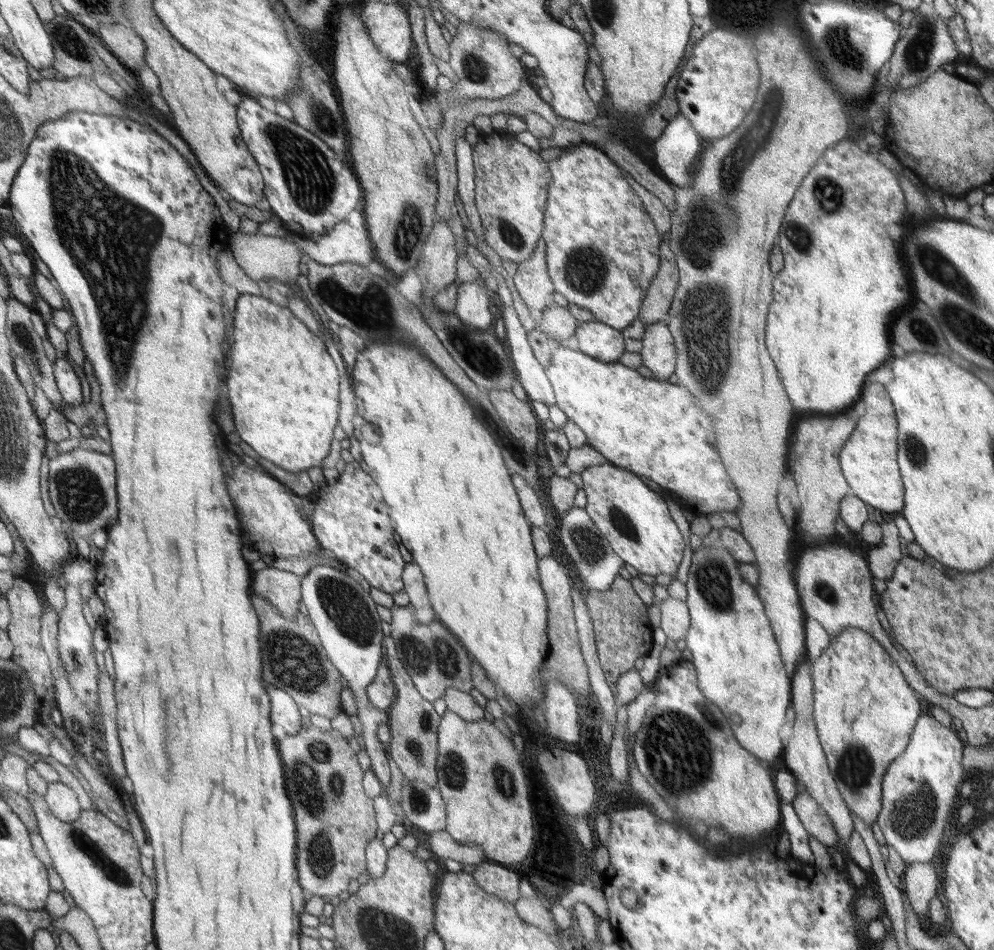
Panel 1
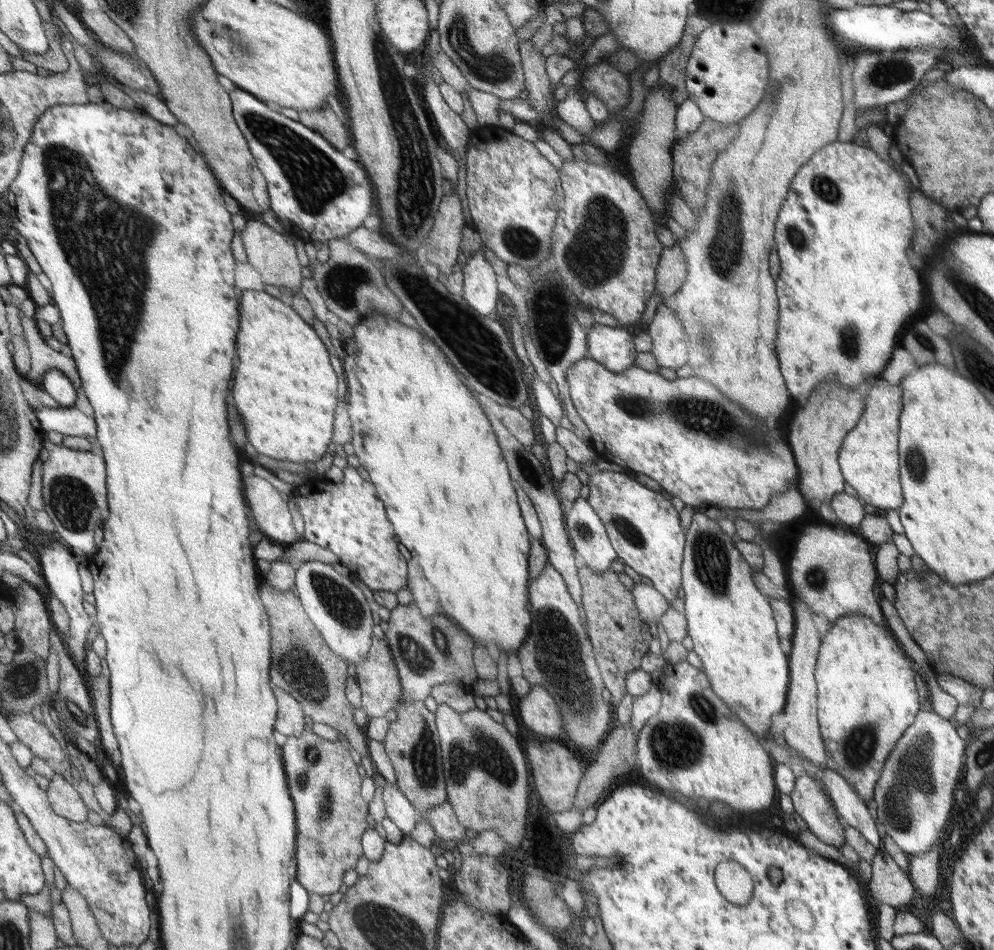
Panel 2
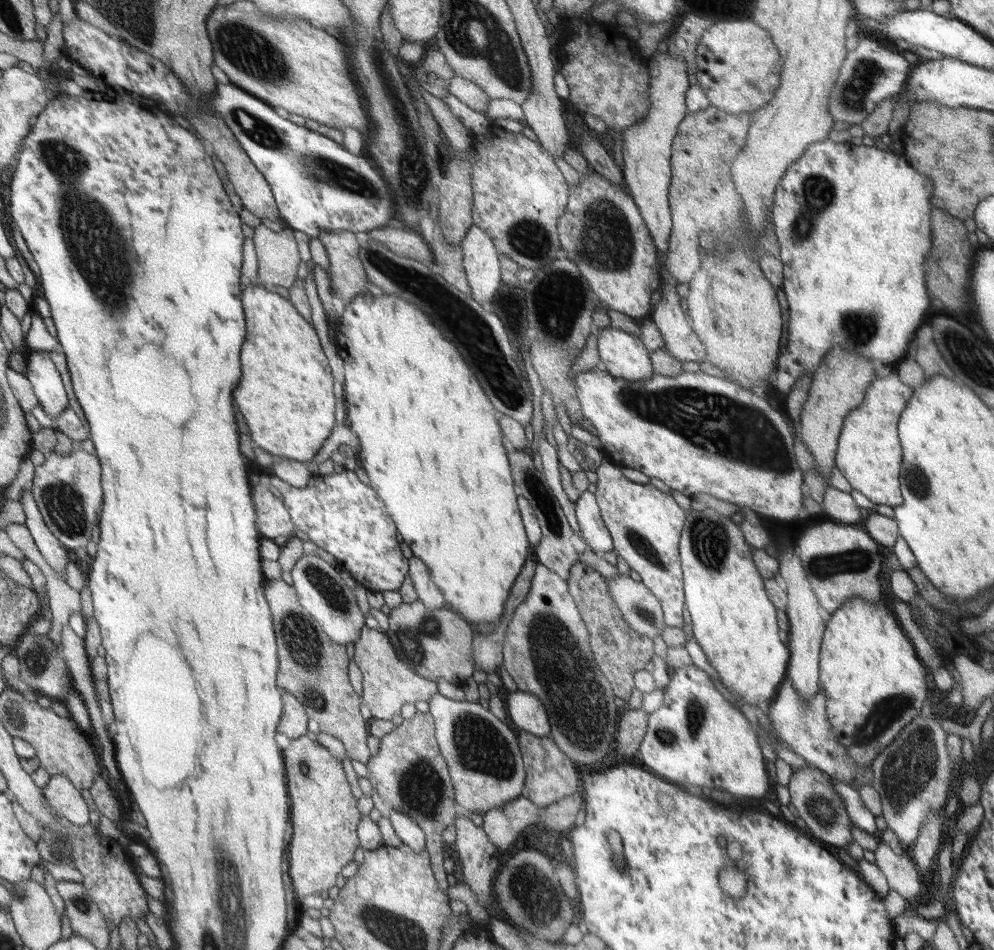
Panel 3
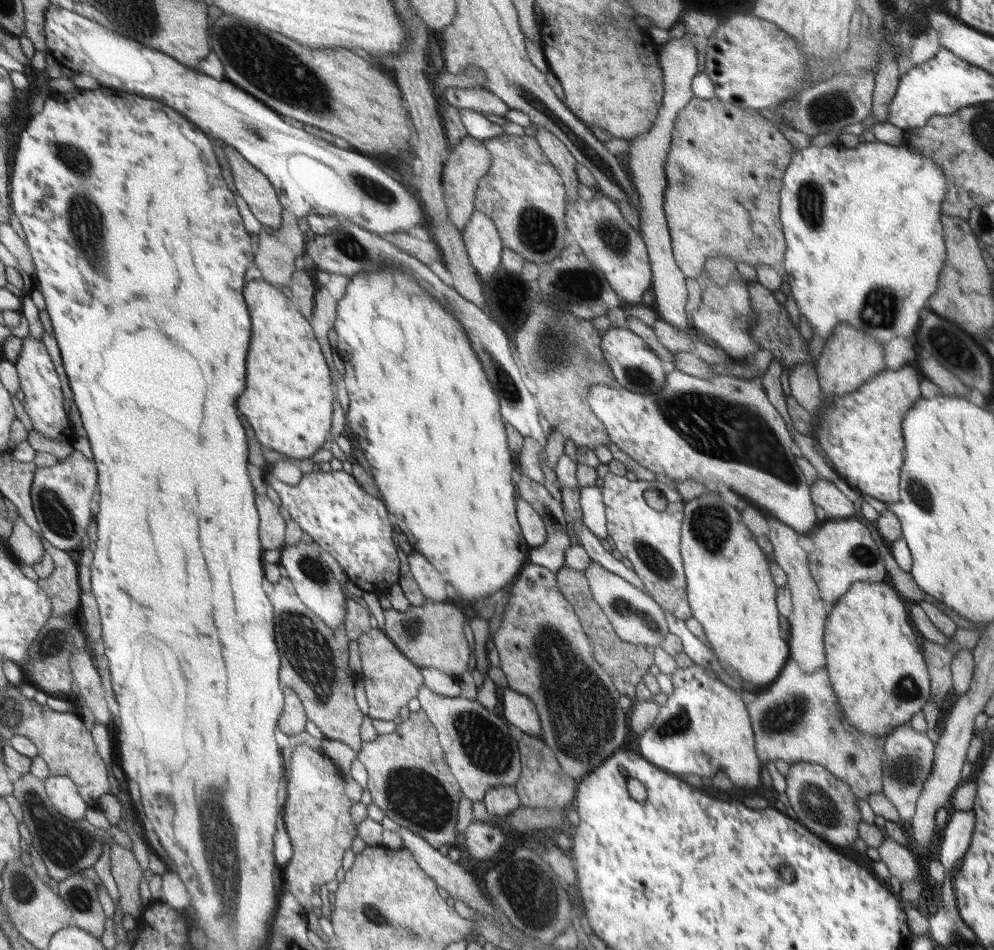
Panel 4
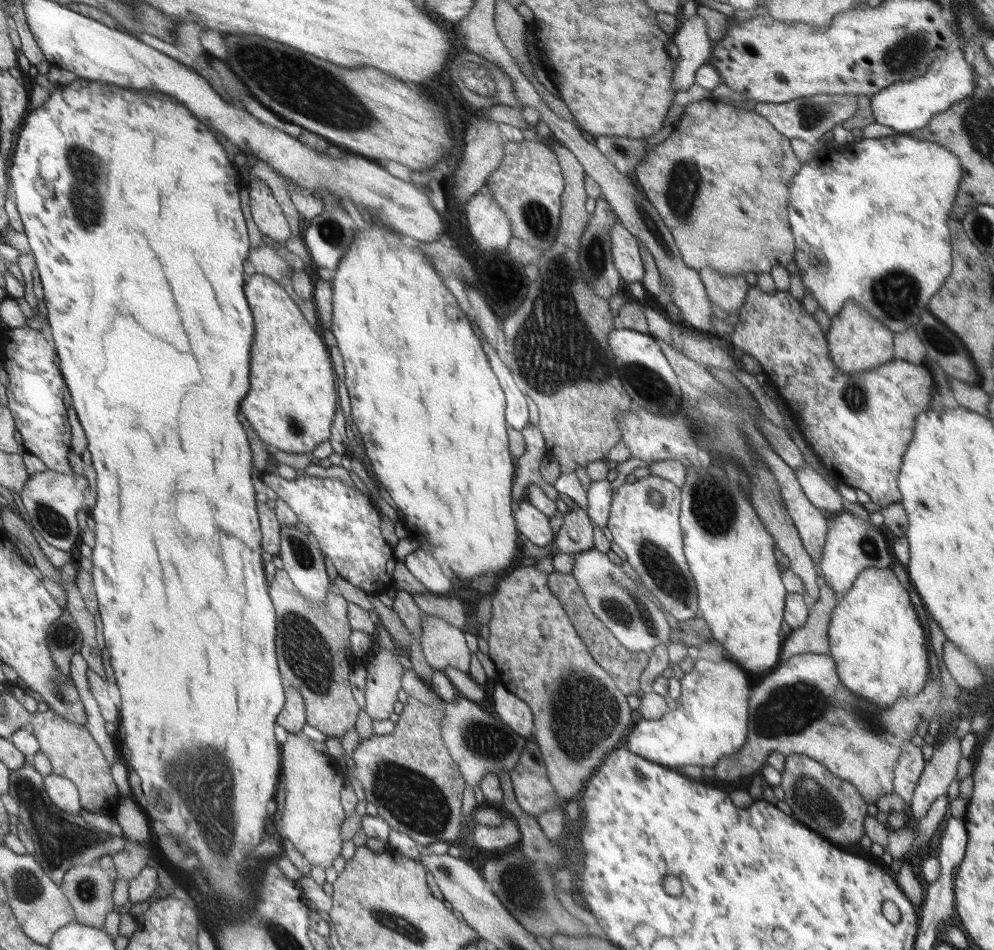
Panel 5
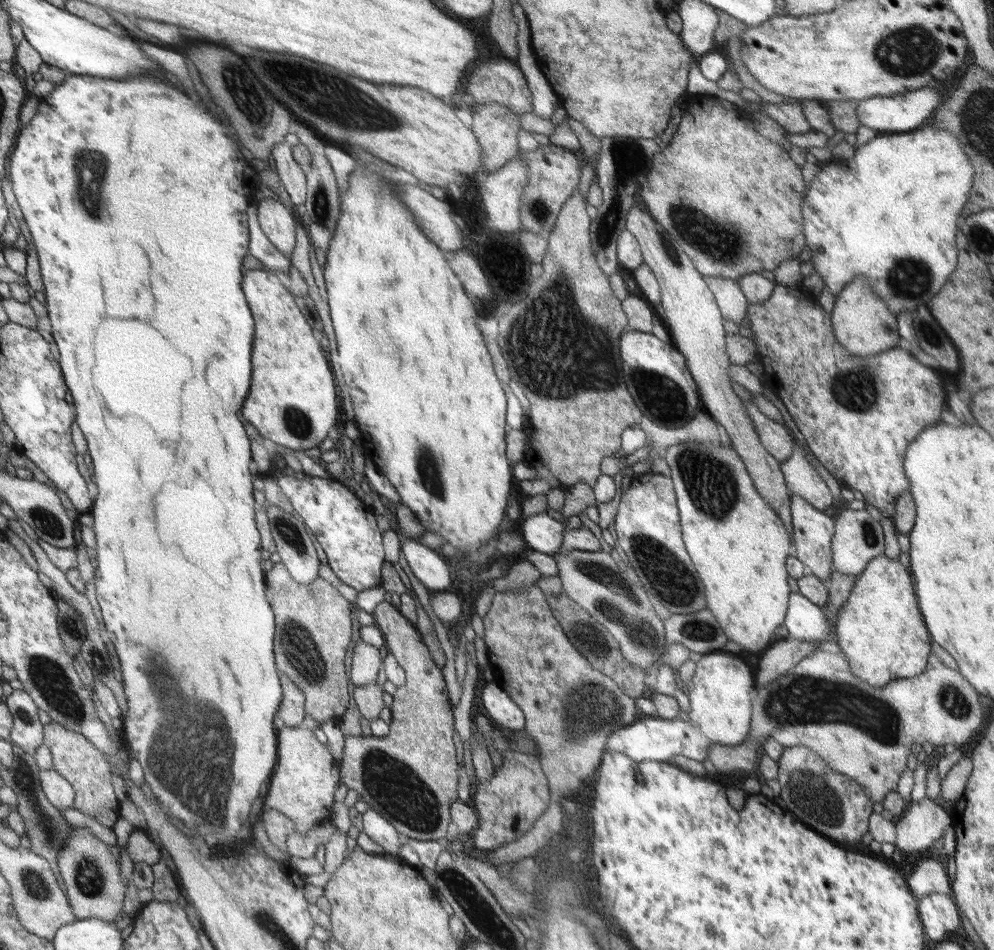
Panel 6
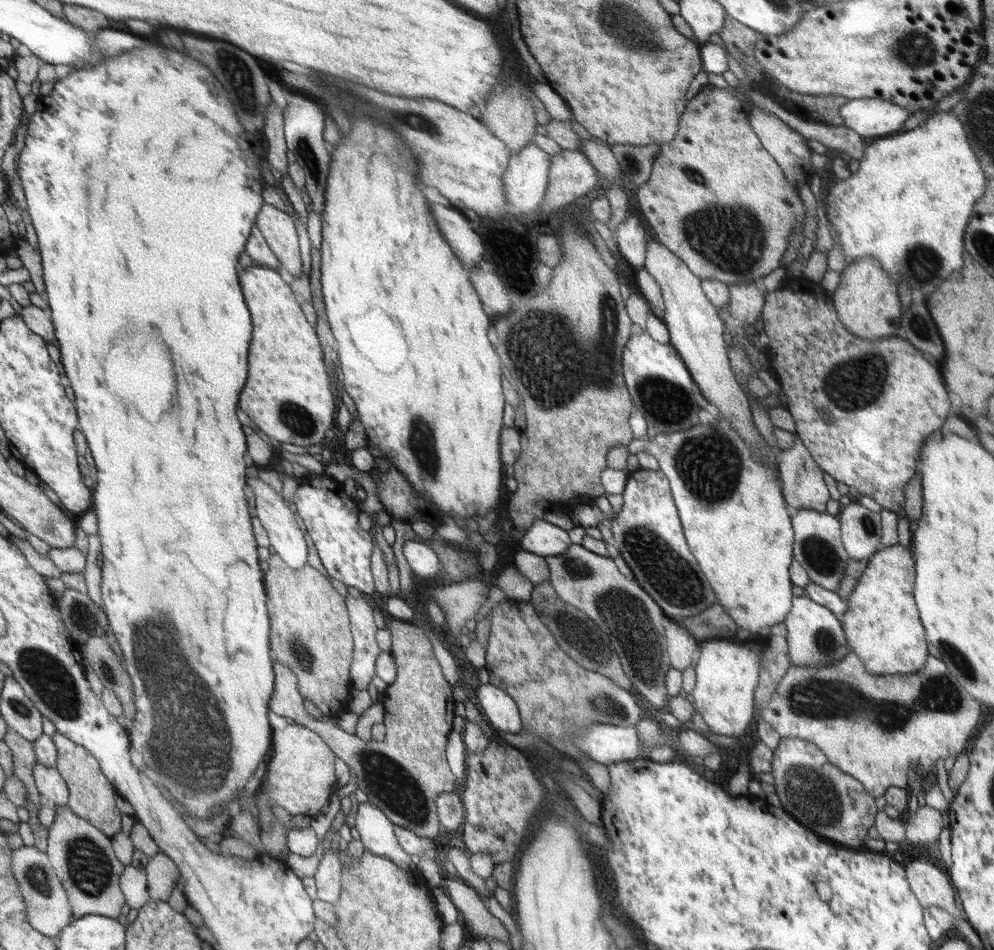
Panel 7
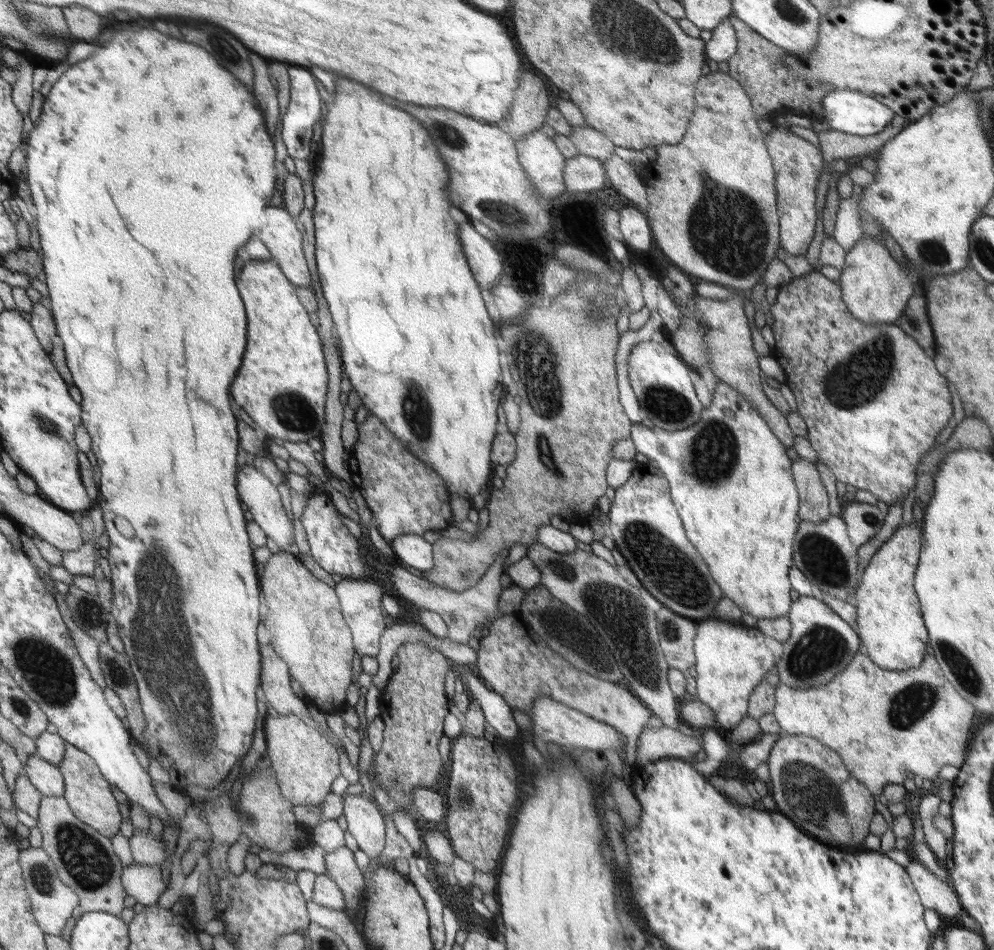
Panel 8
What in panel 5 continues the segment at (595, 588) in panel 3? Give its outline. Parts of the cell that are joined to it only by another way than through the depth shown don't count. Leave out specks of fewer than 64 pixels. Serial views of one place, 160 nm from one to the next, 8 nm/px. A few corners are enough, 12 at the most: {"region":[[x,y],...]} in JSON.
{"region":[[570,573],[548,588],[593,660],[625,696],[640,694],[648,652],[629,652],[592,612]]}

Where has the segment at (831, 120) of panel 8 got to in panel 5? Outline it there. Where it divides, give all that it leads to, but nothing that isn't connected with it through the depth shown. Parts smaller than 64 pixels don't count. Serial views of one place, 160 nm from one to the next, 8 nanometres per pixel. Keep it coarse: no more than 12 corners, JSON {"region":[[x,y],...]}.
{"region":[[955,32],[923,76],[871,96],[874,122],[923,128],[972,94],[975,69]]}

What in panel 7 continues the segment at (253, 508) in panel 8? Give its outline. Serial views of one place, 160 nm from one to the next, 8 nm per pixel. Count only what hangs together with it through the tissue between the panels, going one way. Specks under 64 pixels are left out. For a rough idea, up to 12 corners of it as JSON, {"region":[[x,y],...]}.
{"region":[[249,478],[255,516],[289,568],[307,560],[292,505],[276,489]]}

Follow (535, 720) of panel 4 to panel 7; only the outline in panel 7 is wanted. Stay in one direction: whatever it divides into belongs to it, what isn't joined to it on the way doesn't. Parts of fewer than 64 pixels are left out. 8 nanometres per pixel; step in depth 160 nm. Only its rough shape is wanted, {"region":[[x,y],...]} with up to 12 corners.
{"region":[[480,684],[477,700],[487,727],[523,729],[517,705],[504,690]]}

